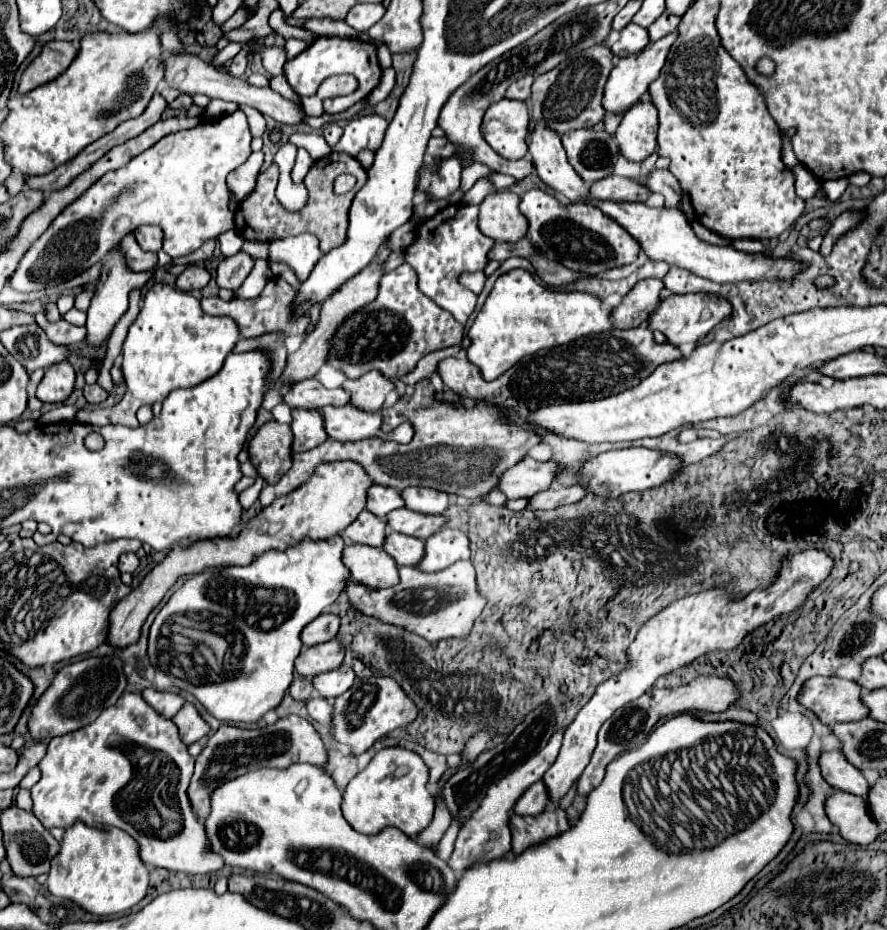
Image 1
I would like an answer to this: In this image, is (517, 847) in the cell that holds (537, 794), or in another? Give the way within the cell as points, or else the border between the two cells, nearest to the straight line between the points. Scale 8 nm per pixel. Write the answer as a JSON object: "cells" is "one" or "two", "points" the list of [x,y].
{"cells":"two","points":[[513,812],[521,816],[535,817],[540,815],[540,813],[543,813],[550,805]]}

